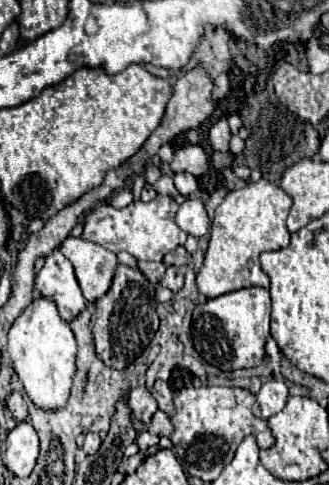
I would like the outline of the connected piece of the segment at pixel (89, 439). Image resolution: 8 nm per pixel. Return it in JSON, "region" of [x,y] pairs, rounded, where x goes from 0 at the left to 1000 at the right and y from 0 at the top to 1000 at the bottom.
{"region":[[[271,891],[271,895],[258,899],[258,911],[252,911],[252,932],[258,932],[258,936],[289,936],[289,932],[301,928],[301,920],[307,920],[301,895]]]}

